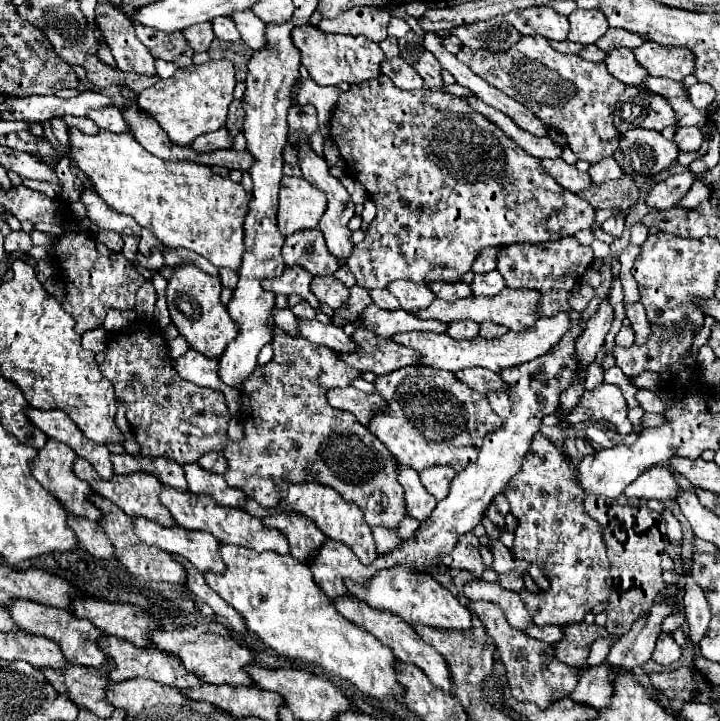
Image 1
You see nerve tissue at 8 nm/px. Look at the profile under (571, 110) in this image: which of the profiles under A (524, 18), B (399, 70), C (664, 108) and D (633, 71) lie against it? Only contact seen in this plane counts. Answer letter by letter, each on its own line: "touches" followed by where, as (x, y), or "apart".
A: touches (536, 34)
B: apart
C: touches (615, 111)
D: touches (613, 74)

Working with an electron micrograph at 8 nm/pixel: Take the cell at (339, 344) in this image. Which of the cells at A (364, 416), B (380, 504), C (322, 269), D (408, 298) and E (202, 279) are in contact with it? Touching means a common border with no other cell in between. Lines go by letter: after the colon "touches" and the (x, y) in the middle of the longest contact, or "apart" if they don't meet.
A: apart
B: touches (319, 344)
C: apart
D: apart
E: apart

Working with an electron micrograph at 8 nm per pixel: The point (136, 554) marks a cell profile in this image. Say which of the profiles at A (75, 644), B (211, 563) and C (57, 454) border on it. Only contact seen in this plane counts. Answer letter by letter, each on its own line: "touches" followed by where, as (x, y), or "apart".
A: apart
B: touches (146, 542)
C: touches (96, 506)

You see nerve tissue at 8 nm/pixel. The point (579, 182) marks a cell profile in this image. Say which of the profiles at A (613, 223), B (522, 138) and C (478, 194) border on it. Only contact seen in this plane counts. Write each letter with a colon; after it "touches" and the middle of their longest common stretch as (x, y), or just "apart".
A: apart
B: touches (550, 158)
C: touches (556, 179)

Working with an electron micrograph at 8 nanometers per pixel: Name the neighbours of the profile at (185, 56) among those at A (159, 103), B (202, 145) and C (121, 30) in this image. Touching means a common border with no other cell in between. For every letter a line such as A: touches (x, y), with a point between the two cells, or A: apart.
A: touches (185, 67)
B: apart
C: touches (142, 43)

